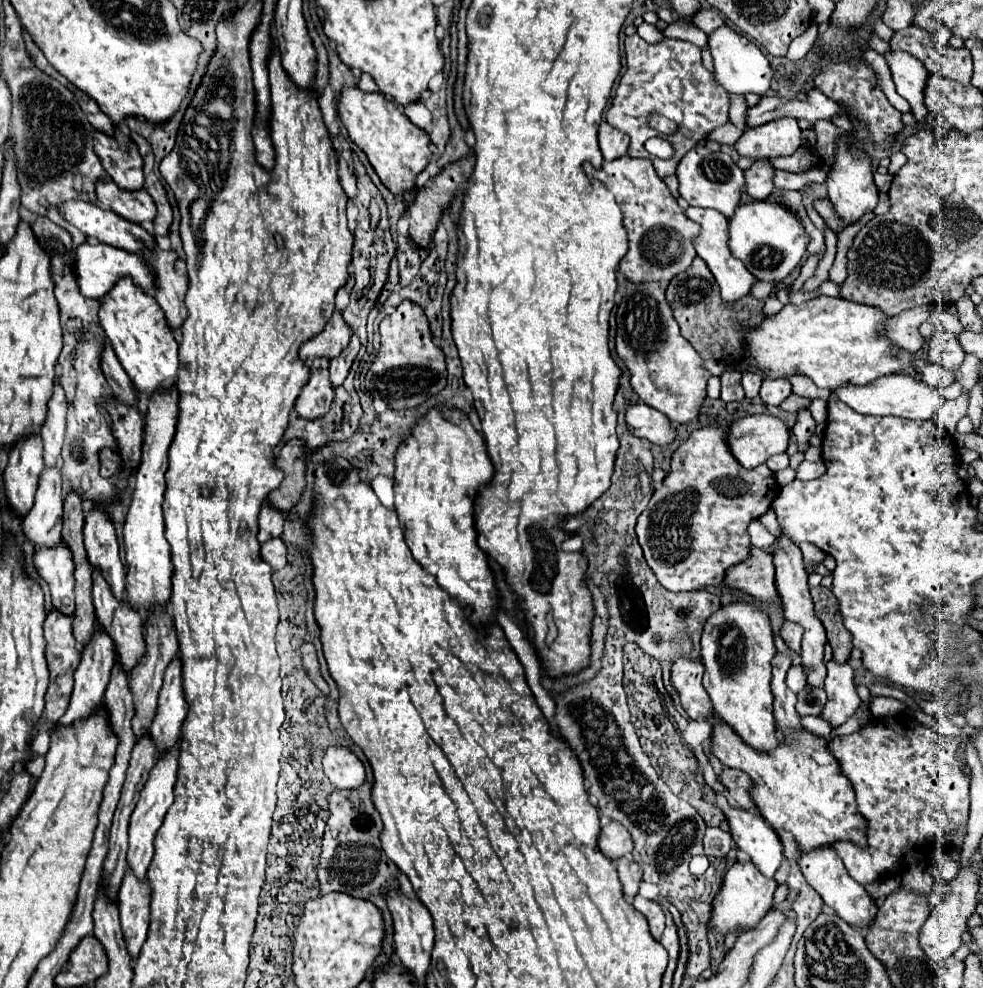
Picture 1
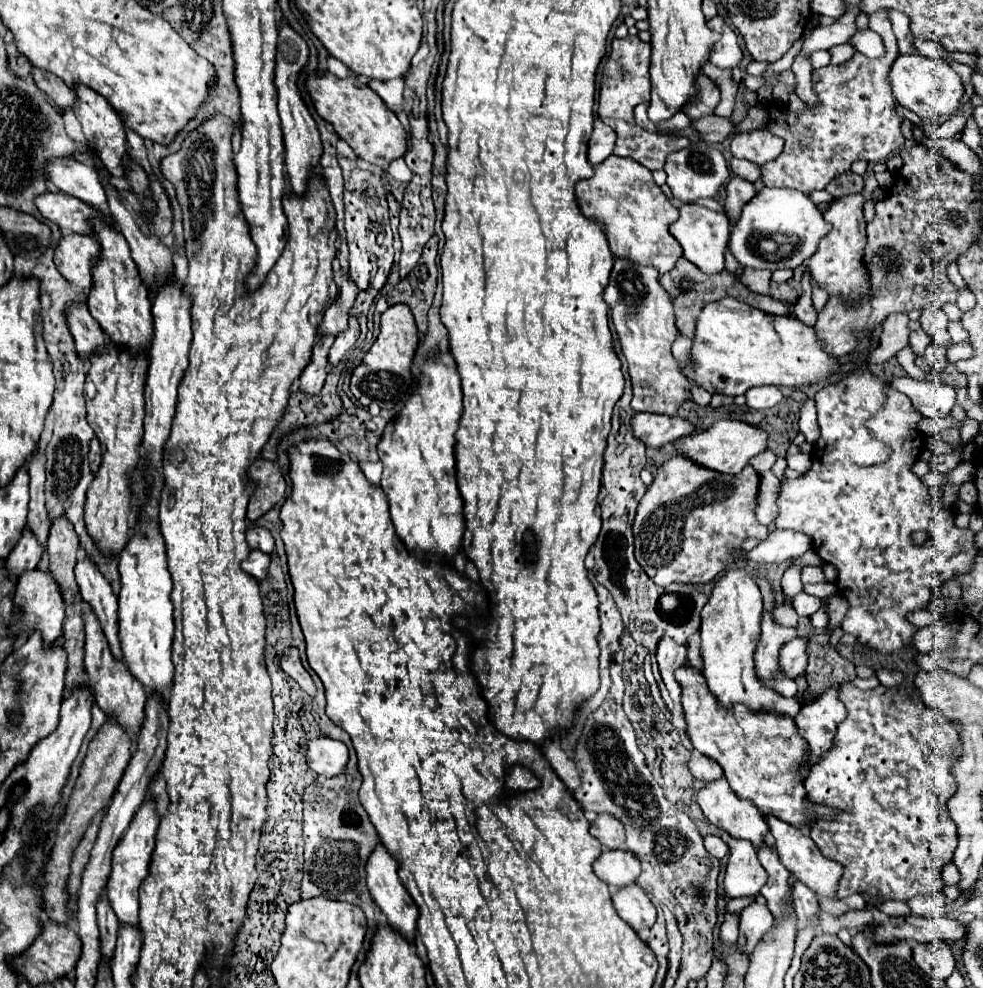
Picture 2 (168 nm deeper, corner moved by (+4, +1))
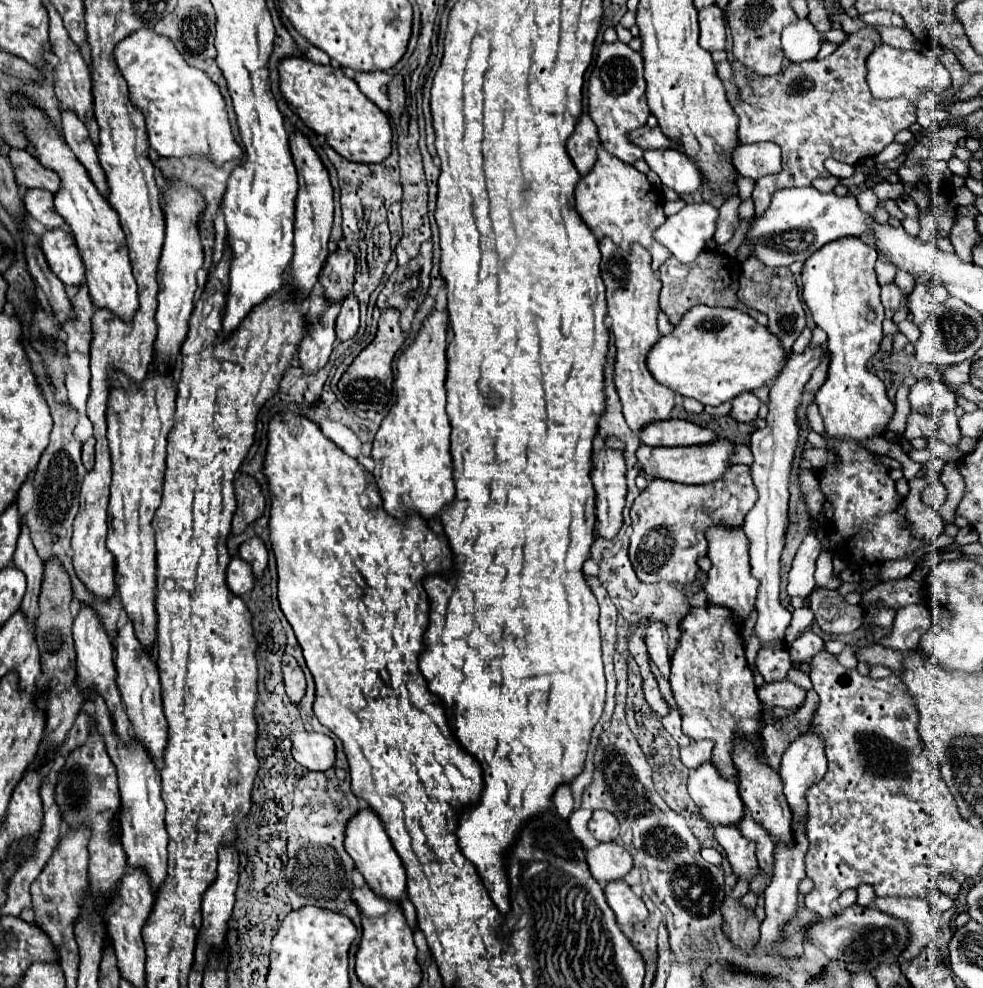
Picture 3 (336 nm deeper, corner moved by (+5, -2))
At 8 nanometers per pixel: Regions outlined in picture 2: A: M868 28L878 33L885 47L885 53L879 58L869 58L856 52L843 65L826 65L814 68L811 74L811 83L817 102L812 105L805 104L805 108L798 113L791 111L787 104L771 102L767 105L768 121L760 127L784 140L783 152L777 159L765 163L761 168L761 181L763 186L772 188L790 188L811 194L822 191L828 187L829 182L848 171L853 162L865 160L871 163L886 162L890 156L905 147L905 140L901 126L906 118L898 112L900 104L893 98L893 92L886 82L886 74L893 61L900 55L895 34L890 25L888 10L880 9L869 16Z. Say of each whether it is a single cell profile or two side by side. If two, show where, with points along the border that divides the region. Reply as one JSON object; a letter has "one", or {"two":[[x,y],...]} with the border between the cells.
{"A":"one"}

